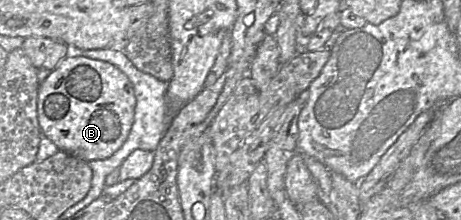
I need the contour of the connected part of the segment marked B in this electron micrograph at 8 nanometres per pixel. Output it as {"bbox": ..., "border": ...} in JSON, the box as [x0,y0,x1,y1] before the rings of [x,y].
{"bbox":[38,56,135,161],"border":[[[66,56],[40,85],[38,121],[42,134],[61,151],[86,161],[102,160],[126,141],[135,107],[133,85],[118,67],[84,56]]]}

